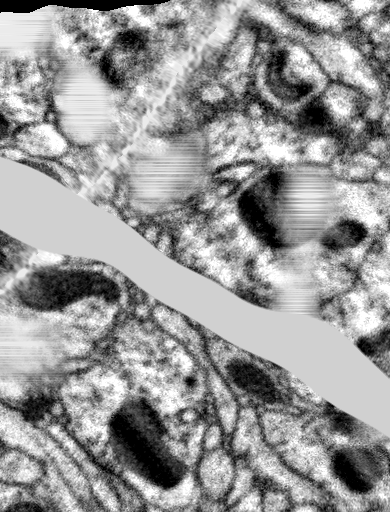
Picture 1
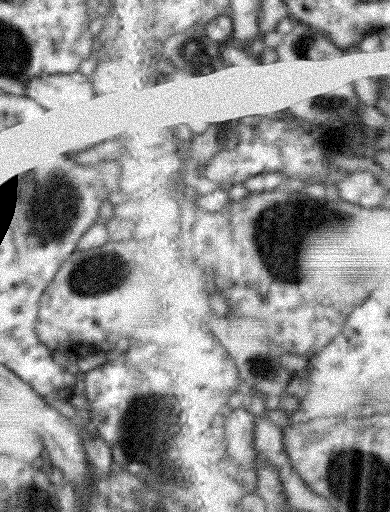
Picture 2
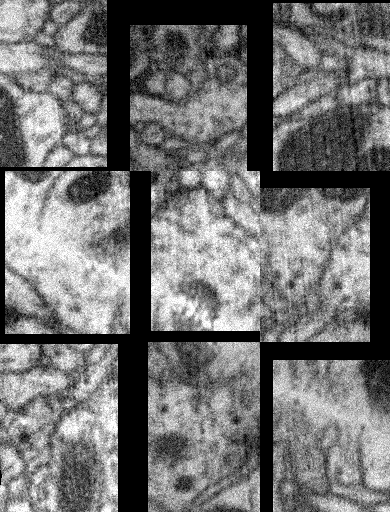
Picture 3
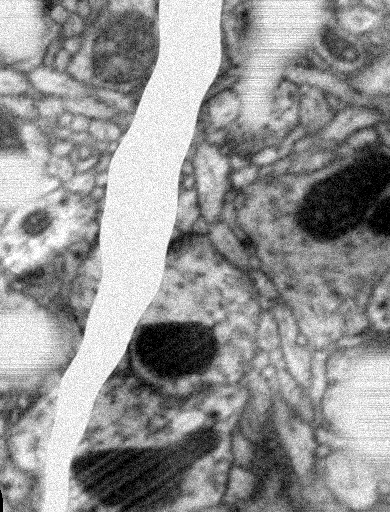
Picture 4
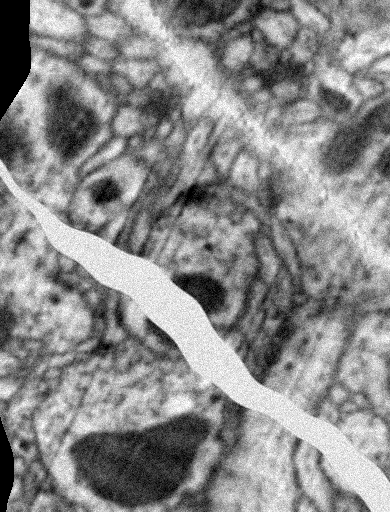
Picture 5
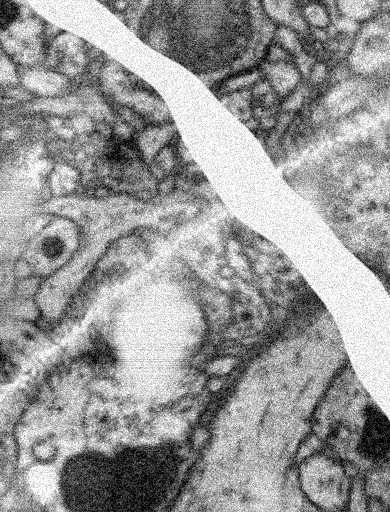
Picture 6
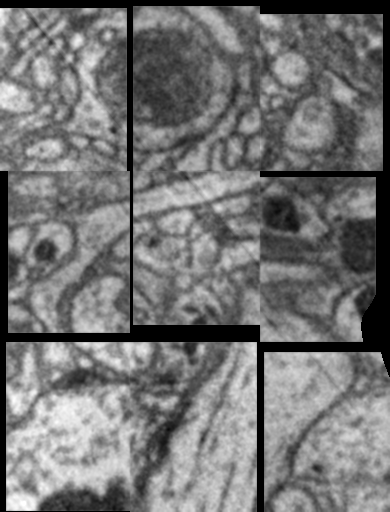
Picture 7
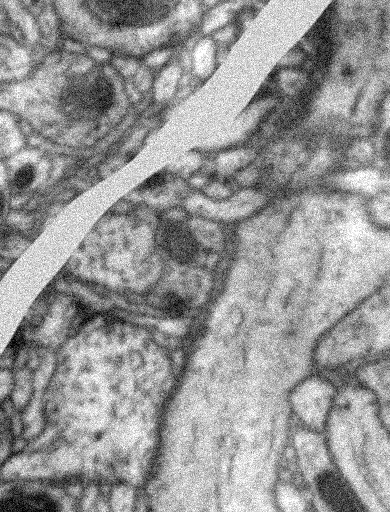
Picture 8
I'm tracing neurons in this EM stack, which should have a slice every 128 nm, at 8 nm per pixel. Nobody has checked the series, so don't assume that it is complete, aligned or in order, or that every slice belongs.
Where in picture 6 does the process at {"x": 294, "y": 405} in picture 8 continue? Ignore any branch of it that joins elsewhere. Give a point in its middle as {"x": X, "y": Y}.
{"x": 323, "y": 481}

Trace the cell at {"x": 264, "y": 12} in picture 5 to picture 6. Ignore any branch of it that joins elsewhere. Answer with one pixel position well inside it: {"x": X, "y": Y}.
{"x": 284, "y": 77}

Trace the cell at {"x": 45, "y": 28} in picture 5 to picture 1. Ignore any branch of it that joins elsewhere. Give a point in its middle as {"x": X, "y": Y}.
{"x": 44, "y": 141}

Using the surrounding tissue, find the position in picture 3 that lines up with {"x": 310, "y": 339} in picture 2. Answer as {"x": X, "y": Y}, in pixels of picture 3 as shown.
{"x": 304, "y": 257}

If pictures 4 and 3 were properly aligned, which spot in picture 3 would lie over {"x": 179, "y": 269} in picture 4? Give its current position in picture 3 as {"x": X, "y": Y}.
{"x": 178, "y": 222}

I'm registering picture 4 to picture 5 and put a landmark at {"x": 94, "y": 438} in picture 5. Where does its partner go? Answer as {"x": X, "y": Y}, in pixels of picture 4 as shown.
{"x": 89, "y": 460}

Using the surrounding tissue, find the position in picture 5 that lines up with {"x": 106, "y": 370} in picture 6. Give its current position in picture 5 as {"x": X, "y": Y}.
{"x": 122, "y": 354}

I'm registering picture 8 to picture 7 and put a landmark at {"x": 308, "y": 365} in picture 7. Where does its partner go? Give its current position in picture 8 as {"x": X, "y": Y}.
{"x": 327, "y": 265}

